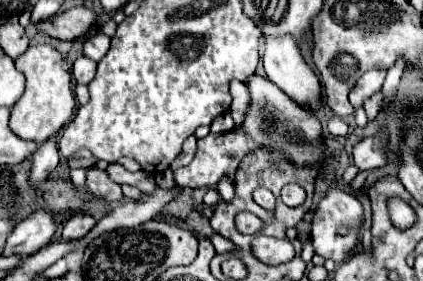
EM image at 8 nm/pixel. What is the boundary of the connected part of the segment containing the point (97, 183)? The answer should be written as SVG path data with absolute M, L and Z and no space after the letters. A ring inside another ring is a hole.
M88 167L88 169L86 169L86 185L90 187L90 191L92 191L96 197L100 197L100 199L104 199L104 201L108 201L108 203L112 203L112 201L122 201L122 197L124 197L120 185L114 183L114 181L108 177L106 171L96 169L96 167Z

